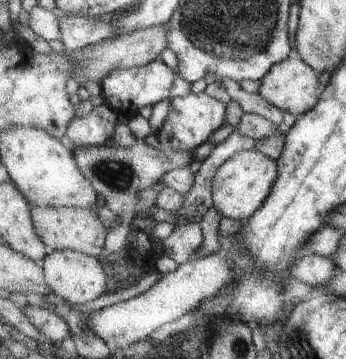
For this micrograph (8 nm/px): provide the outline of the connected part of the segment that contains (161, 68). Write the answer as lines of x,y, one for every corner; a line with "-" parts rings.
158,57
143,67
118,69
105,76
100,82
101,96
111,109
118,111
122,116
138,114
137,110
148,105
158,104
160,100
170,100
174,83
179,77
178,71
172,70

